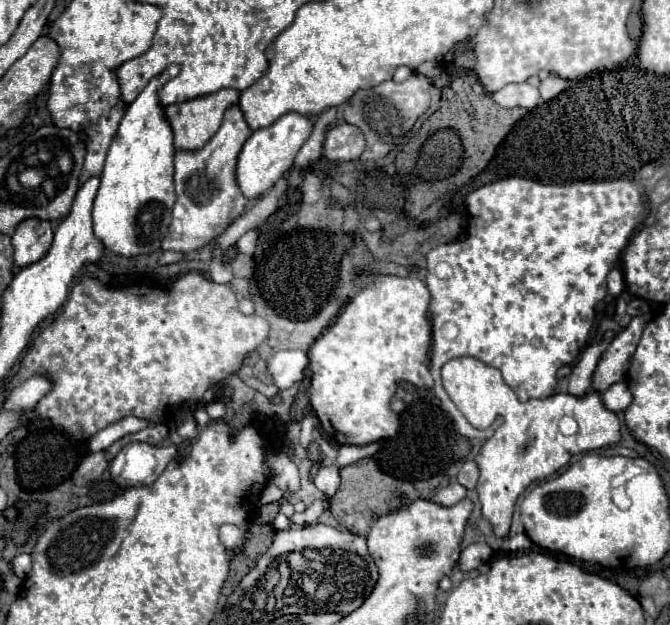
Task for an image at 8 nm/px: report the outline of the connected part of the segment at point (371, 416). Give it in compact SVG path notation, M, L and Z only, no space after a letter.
M414 276L365 277L361 279L361 291L349 301L337 321L313 343L309 349L311 387L309 401L319 417L323 429L335 437L339 445L367 445L381 439L391 439L399 429L399 415L391 409L391 399L401 381L417 387L433 387L429 373L429 347L431 347L431 323L427 319L429 289Z

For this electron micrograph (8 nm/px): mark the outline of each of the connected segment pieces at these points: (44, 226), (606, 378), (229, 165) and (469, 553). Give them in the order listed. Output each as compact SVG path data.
M25 219L11 237L15 249L15 265L25 267L33 261L39 261L51 247L53 229L49 221L43 219Z
M635 317L629 327L625 327L607 347L603 357L597 363L595 375L593 375L593 389L603 393L609 389L613 383L621 381L625 373L629 371L633 353L637 349L637 341L643 333L647 319L645 317Z
M231 105L225 111L219 131L209 139L209 143L203 145L203 149L175 153L177 201L161 249L183 253L199 249L219 237L237 217L241 217L247 197L241 193L241 189L237 189L237 153L241 153L241 145L245 145L251 133L253 131L245 121L245 113L241 113L241 107Z
M471 543L469 547L463 549L457 567L461 571L471 571L477 569L481 563L489 563L491 557L493 557L493 549L487 543Z

